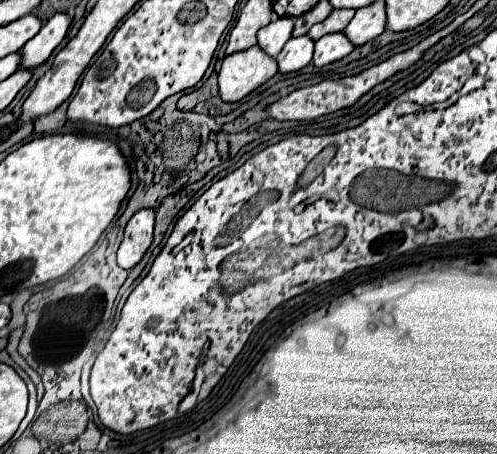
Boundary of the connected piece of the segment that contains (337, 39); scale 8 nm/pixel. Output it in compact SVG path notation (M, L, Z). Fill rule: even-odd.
M332 32L332 36L322 36L316 40L316 50L314 50L314 64L316 66L326 66L334 60L344 58L354 50L354 44L344 36L344 32Z

